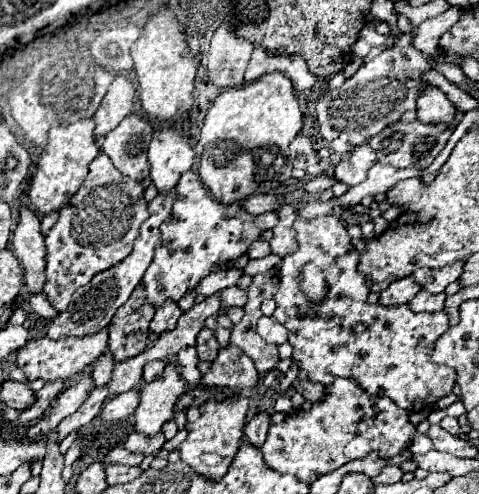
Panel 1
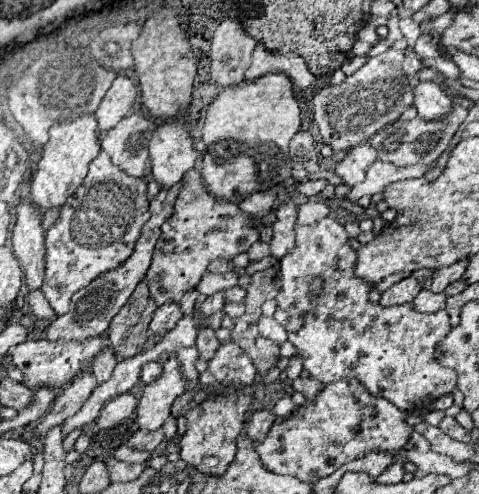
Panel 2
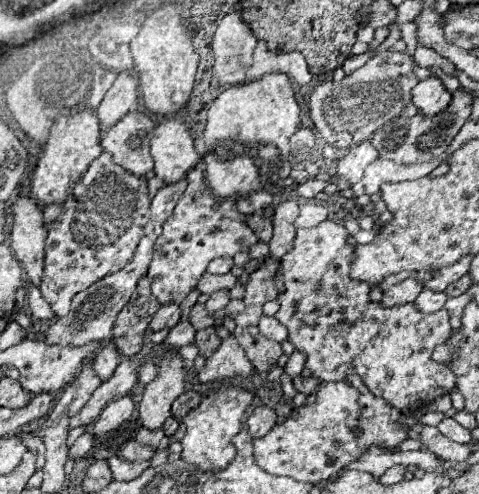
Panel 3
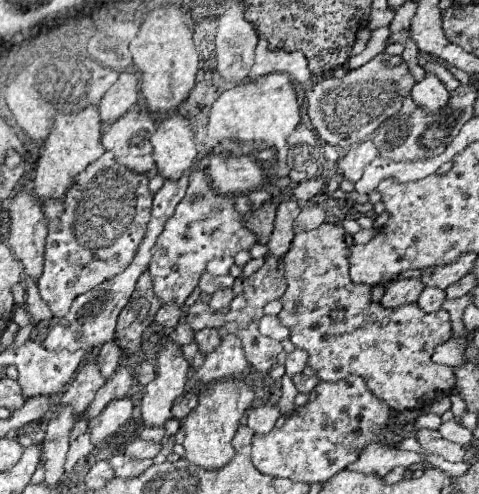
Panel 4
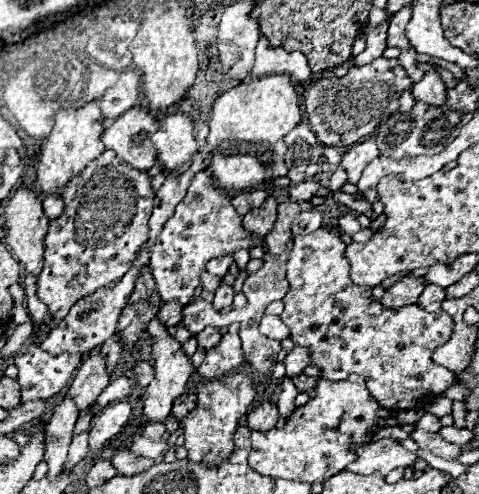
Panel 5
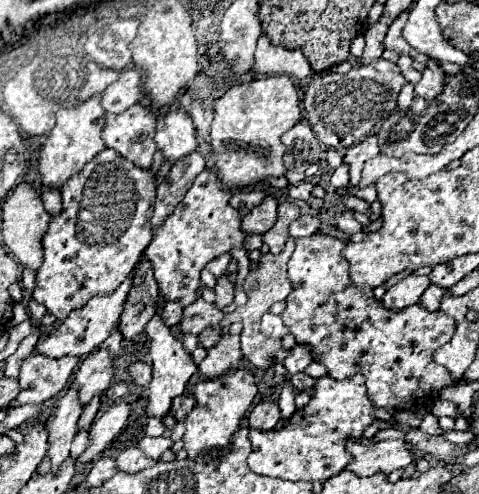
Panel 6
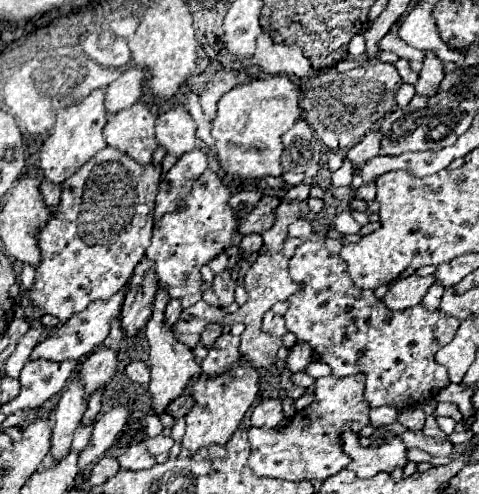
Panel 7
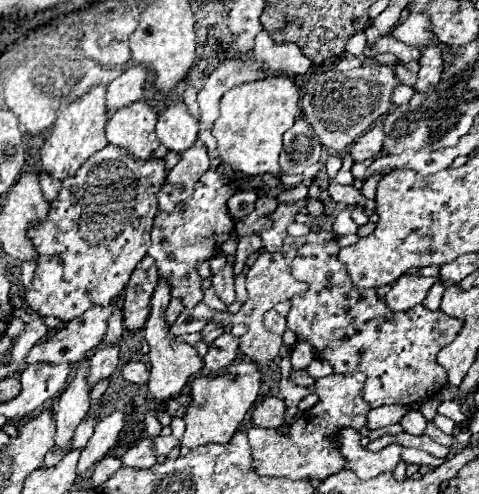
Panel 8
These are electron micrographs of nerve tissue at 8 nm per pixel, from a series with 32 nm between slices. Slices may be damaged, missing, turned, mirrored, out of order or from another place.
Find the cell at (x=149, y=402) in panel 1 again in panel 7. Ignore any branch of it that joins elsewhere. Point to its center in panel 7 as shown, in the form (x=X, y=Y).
(x=173, y=365)

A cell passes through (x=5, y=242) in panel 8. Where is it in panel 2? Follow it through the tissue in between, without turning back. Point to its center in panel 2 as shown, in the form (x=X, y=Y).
(x=28, y=236)

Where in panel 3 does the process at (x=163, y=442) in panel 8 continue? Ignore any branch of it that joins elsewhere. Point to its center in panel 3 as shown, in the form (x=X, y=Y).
(x=132, y=453)

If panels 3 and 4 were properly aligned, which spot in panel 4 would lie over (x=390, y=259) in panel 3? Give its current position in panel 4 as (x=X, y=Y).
(x=390, y=259)

